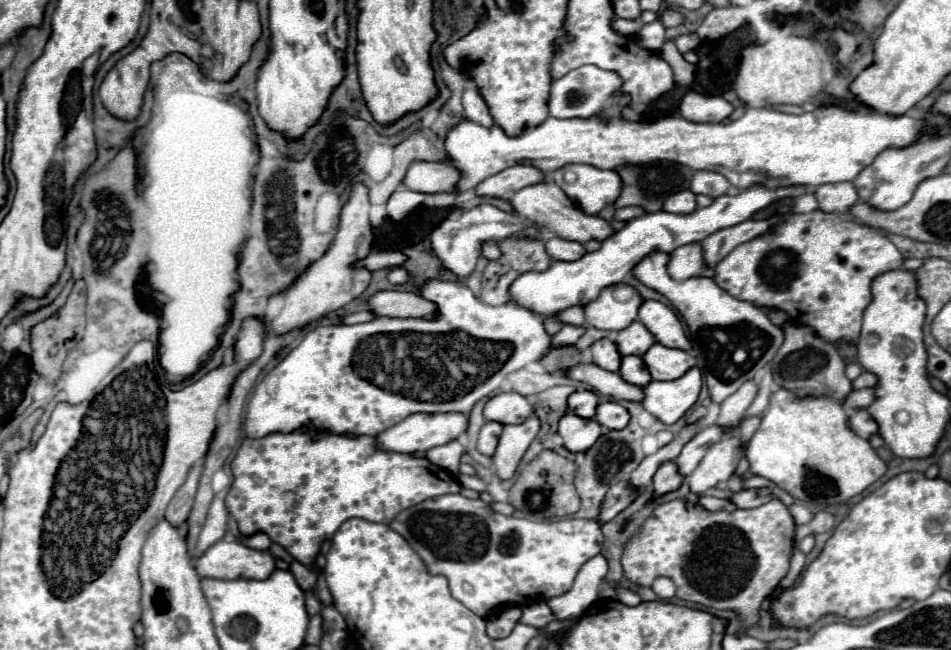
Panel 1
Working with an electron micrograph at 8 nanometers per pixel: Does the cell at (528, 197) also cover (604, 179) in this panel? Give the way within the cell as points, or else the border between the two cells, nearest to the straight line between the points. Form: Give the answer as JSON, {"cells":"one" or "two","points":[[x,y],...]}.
{"cells":"two","points":[[547,176],[584,213],[598,215]]}

